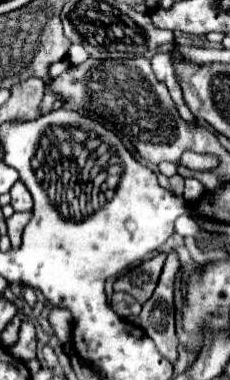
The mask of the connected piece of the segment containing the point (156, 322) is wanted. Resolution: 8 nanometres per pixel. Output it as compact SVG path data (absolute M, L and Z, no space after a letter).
M176 251L168 253L158 287L154 295L142 305L140 327L156 343L162 357L170 363L178 359L178 337L176 337L176 307L174 307L174 281L180 271L180 259Z

